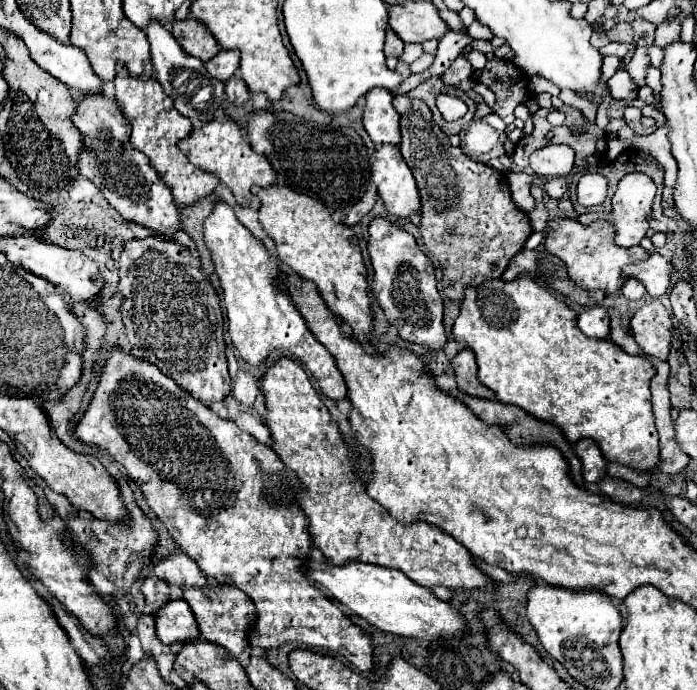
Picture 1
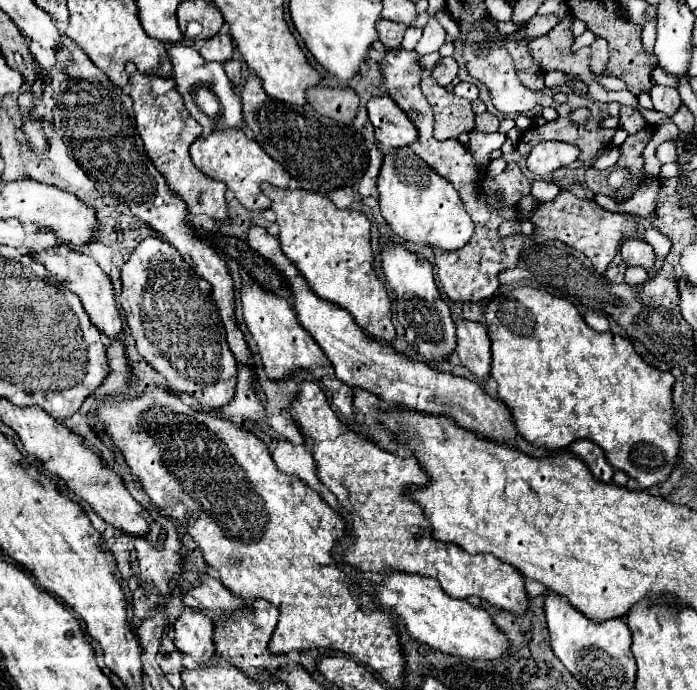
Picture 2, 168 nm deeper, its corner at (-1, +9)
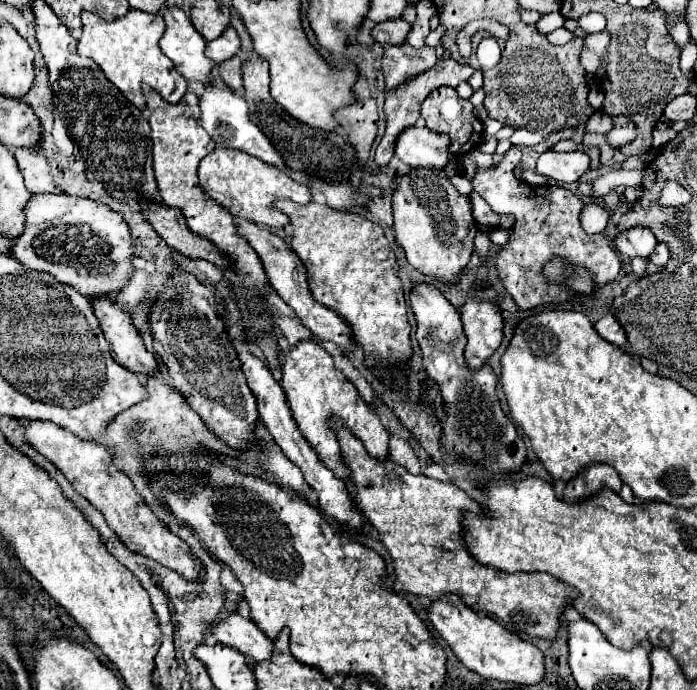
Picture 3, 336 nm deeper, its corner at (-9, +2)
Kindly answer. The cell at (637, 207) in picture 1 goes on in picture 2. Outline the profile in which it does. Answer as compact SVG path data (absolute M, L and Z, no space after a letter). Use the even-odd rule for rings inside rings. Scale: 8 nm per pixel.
M624 168L622 170L614 170L610 174L610 178L608 178L608 184L610 184L612 190L620 190L628 178L630 178L630 172L628 170L624 170Z

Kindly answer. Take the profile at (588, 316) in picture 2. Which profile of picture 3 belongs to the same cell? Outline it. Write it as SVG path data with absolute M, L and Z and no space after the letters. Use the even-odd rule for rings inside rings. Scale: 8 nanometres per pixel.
M612 315L602 317L594 327L600 333L600 337L606 339L608 343L618 345L618 347L626 347L626 333L624 333L624 329L618 325L618 321Z

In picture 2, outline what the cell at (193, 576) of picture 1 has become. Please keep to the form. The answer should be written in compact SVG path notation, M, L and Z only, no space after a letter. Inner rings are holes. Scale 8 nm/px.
M202 574L202 584L184 594L184 604L188 608L198 608L214 618L244 608L244 600L236 594L230 594L230 590L210 574Z

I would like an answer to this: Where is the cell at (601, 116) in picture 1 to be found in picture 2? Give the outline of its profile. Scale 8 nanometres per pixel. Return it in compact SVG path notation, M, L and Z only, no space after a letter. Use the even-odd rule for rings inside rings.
M596 38L594 44L590 46L590 52L592 52L590 70L600 76L604 72L604 64L608 62L608 44L606 44L606 40L604 38Z

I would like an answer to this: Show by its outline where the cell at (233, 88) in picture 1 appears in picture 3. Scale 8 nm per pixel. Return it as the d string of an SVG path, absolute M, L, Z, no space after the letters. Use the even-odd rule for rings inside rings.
M240 55L224 61L218 65L218 71L220 71L220 77L222 81L234 91L234 93L242 93L242 59Z

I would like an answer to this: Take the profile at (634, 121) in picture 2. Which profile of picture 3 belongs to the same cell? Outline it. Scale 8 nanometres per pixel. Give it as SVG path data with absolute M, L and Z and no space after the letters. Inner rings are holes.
M618 115L614 117L614 129L606 137L608 137L608 143L612 143L612 147L618 149L636 139L636 125L628 117Z

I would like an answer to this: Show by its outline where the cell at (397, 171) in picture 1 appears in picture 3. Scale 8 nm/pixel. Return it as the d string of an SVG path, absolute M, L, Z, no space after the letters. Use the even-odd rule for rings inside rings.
M416 167L404 175L396 175L392 213L396 241L404 249L408 263L426 275L436 275L448 283L456 281L456 275L460 275L470 261L474 235L478 231L470 199L462 195L444 173Z

